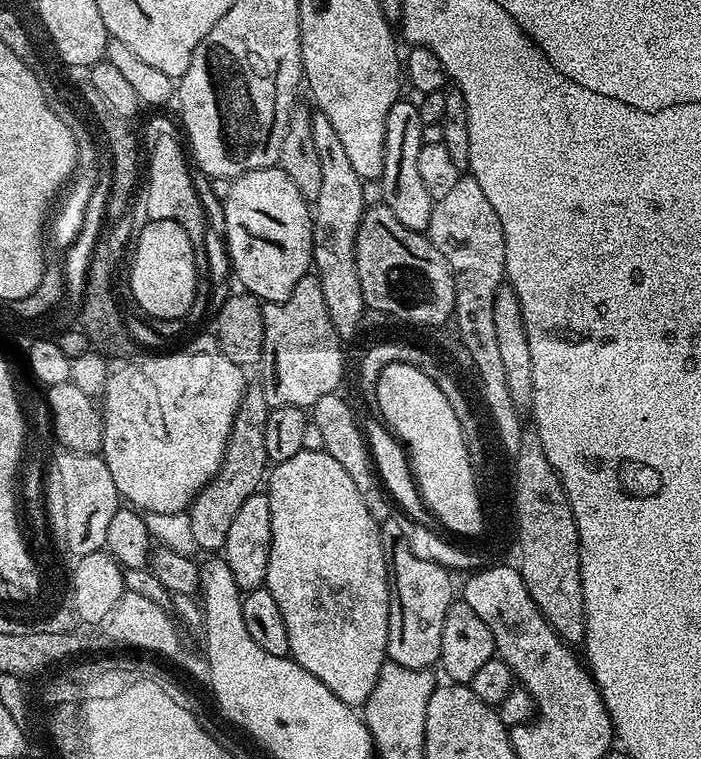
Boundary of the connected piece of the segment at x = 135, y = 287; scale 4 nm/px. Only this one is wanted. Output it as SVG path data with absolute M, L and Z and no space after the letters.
M158 220L145 225L145 228L134 236L128 288L132 291L137 306L146 315L153 316L153 321L185 318L196 297L194 246L186 235L186 230L182 230L182 226L178 226L176 222Z

